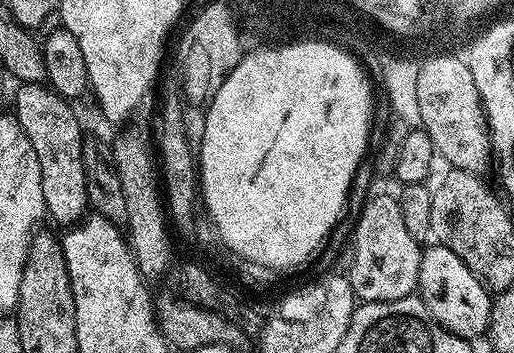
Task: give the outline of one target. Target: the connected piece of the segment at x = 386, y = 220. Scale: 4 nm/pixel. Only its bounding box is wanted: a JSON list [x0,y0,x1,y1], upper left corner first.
[346,194,421,303]

